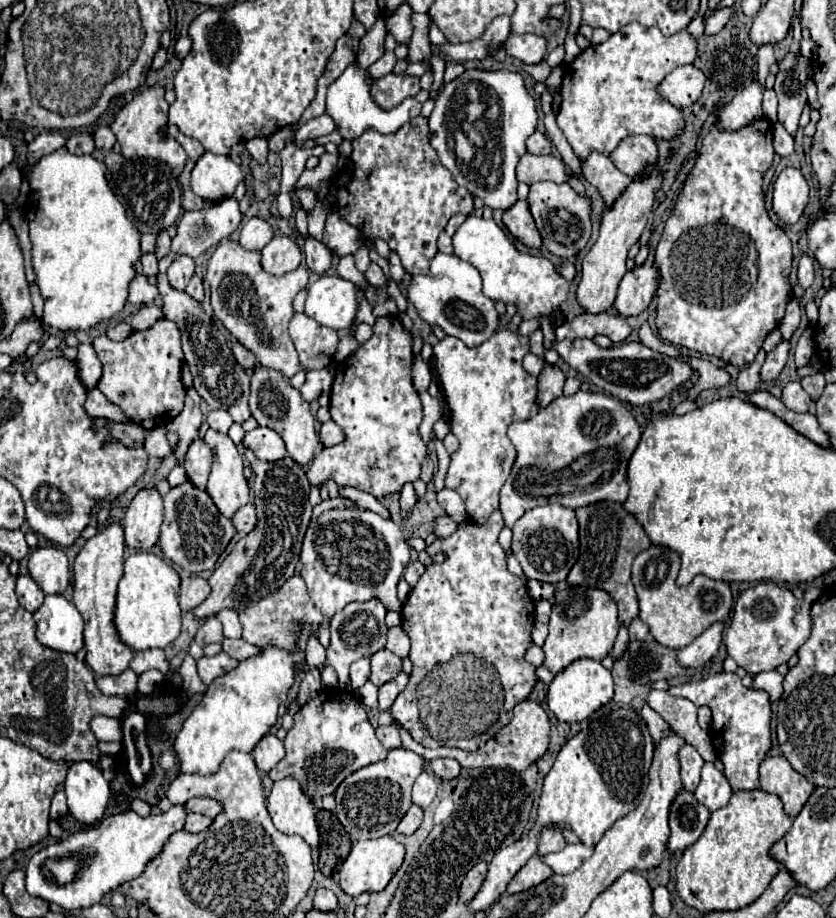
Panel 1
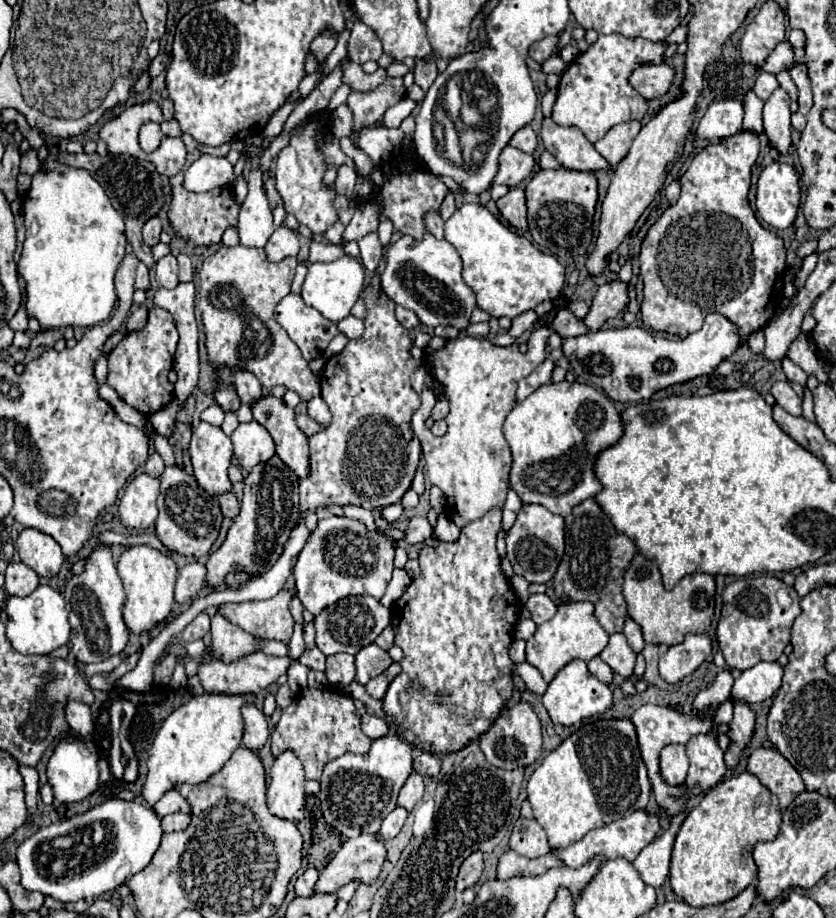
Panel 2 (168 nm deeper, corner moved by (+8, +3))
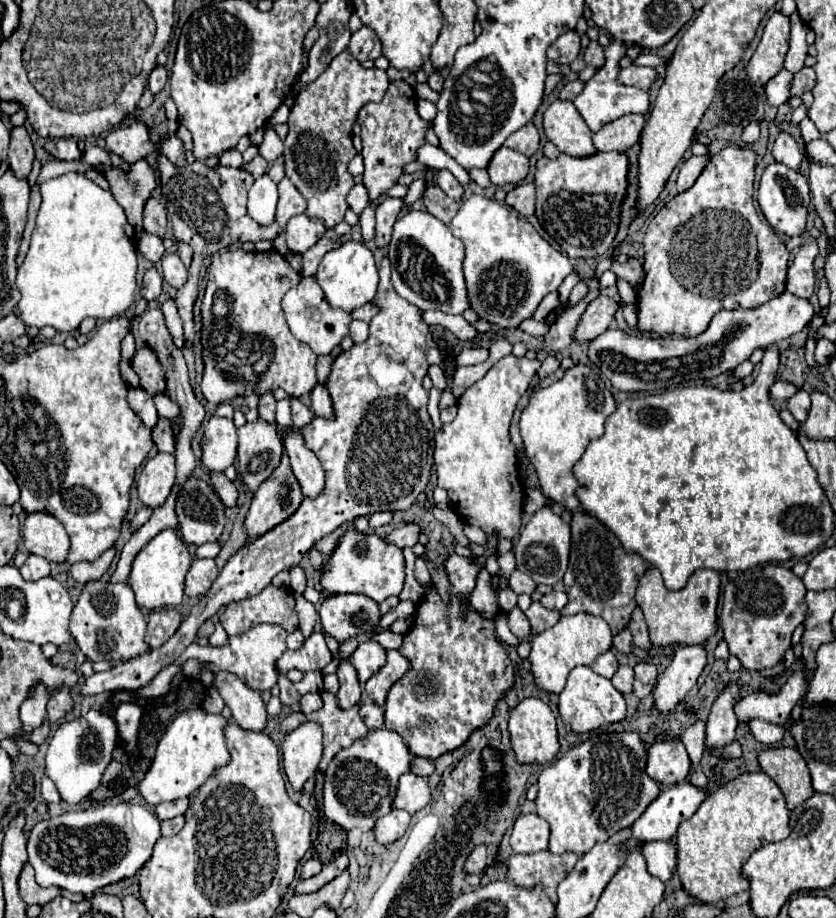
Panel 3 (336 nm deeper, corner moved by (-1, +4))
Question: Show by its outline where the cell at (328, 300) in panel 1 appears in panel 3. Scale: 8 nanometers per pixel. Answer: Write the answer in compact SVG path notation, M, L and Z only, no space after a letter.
M347 241L339 249L329 251L321 259L315 279L317 279L319 287L323 289L327 303L331 307L343 309L347 313L351 313L353 309L373 301L373 297L377 293L377 283L379 283L379 275L377 275L373 253L361 241Z

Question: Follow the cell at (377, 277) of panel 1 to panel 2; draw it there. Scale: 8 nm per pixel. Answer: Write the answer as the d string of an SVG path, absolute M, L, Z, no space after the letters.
M378 232L366 234L358 244L360 244L360 260L362 260L364 268L374 272L378 268L378 262L384 256L384 248L382 248L382 244L378 240Z

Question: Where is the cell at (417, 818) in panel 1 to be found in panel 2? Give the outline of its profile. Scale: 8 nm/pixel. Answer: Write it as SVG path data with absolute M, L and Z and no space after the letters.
M394 808L394 810L384 818L384 822L382 822L382 826L380 826L380 836L386 838L386 840L388 840L388 838L394 838L394 836L400 832L406 816L408 816L408 812L406 812L404 808Z

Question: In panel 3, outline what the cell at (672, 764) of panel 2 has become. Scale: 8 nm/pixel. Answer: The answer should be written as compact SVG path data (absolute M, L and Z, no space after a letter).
M681 739L653 743L647 759L647 775L663 785L679 785L691 773L691 759Z

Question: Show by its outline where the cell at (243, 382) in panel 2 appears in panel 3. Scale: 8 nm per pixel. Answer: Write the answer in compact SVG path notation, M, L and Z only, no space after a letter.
M273 393L259 395L259 417L271 425L275 425L275 405L277 405L277 401L275 401Z

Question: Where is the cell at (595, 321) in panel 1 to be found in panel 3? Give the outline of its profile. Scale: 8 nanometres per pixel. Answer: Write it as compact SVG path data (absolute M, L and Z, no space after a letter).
M513 353L503 357L483 379L463 393L457 401L459 413L455 421L435 431L437 483L449 491L455 513L463 523L475 525L485 533L499 531L499 537L507 539L519 535L525 495L523 487L519 489L519 471L515 447L509 439L509 425L519 397L525 393L539 367L539 359L515 357Z

